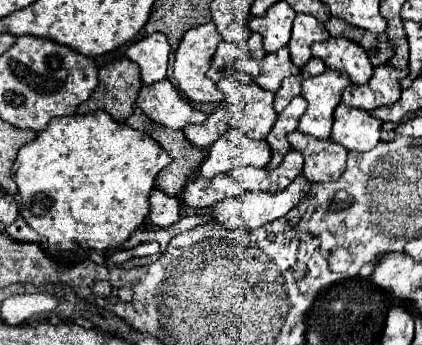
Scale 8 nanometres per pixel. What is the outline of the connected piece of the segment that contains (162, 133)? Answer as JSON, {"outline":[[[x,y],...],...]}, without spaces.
{"outline":[[[139,107],[133,109],[133,113],[129,115],[129,119],[125,121],[129,127],[143,131],[147,135],[151,135],[169,155],[171,155],[171,165],[167,165],[155,179],[155,185],[159,189],[163,189],[167,195],[177,197],[183,187],[187,185],[187,181],[197,173],[197,169],[201,167],[205,153],[191,145],[183,131],[179,129],[169,129],[163,125],[153,123]]]}

